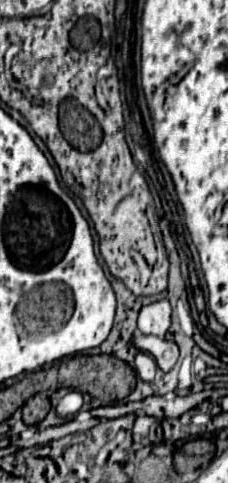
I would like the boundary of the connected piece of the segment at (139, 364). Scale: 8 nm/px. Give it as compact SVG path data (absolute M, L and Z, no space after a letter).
M138 353L136 355L136 373L142 381L152 381L156 375L156 361L146 353Z

